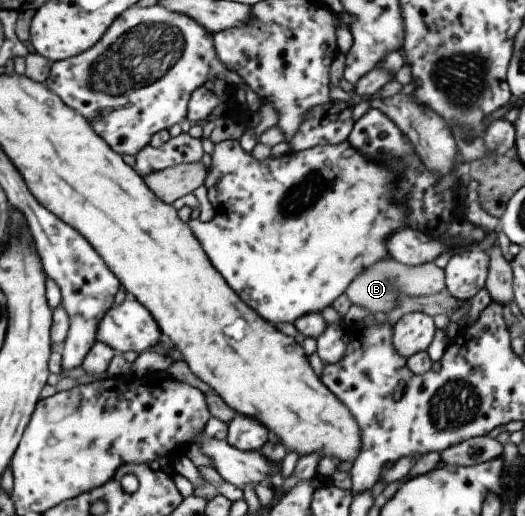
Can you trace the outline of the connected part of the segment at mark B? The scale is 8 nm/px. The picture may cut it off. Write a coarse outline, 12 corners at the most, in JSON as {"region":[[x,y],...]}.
{"region":[[390,257],[349,284],[351,304],[389,316],[399,296],[446,289],[434,262],[408,266]]}

